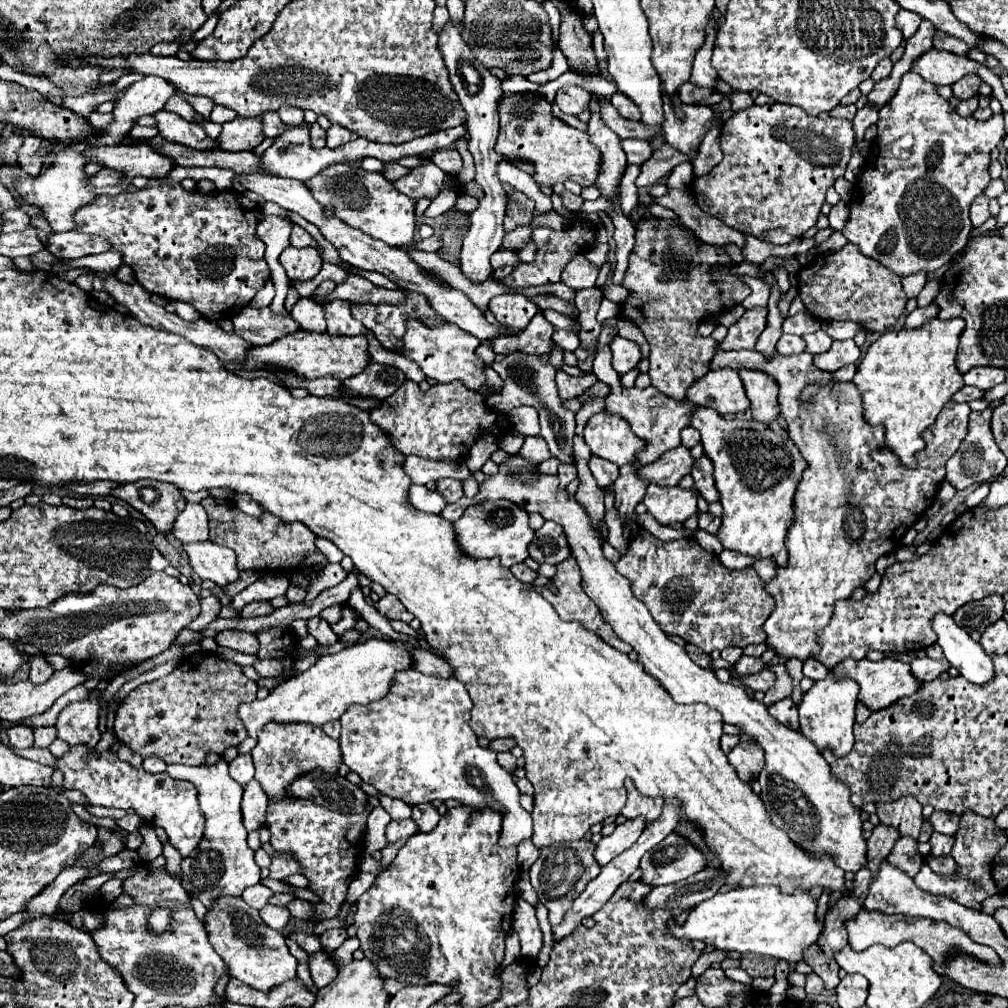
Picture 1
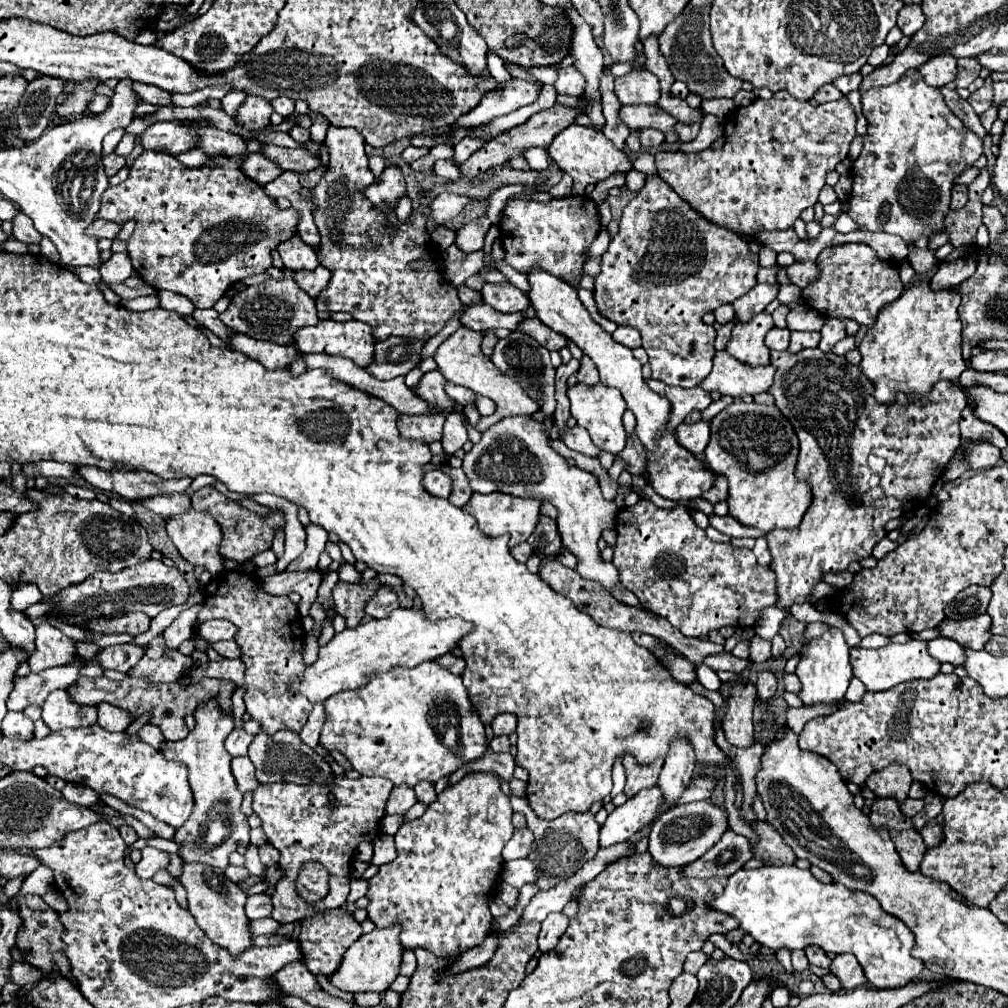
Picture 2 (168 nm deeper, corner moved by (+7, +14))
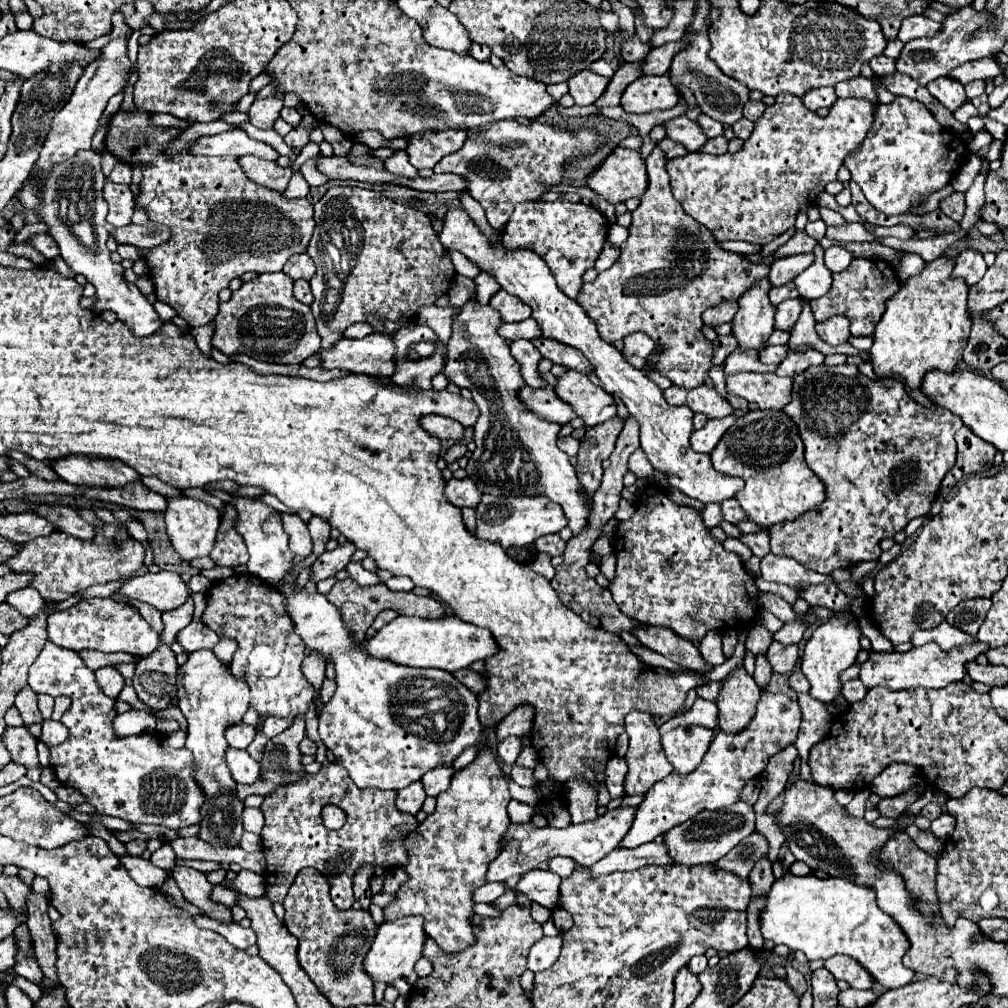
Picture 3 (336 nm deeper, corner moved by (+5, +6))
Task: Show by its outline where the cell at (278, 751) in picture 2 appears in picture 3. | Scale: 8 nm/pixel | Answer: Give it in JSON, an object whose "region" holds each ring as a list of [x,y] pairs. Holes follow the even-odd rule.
{"region":[[[297,717],[289,729],[285,729],[283,733],[279,733],[267,741],[267,745],[263,749],[263,759],[259,761],[259,765],[261,765],[259,779],[253,785],[237,785],[237,797],[241,797],[241,799],[245,799],[247,795],[263,795],[265,797],[267,793],[273,793],[277,787],[297,783],[307,775],[305,767],[301,763],[303,753],[299,749],[299,743],[305,737],[305,726],[305,719]]]}

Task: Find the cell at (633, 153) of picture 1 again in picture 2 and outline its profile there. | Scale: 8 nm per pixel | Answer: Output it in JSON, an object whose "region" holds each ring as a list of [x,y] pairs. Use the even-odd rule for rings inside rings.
{"region":[[[643,129],[641,131],[641,145],[643,147],[657,147],[665,141],[665,135],[657,129]]]}

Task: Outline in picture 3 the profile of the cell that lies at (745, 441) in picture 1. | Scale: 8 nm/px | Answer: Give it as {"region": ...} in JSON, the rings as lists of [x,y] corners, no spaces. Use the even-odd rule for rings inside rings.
{"region":[[[759,409],[737,417],[735,425],[725,431],[713,449],[711,459],[715,471],[723,475],[737,475],[745,481],[745,487],[735,497],[747,513],[747,519],[761,529],[793,521],[825,499],[825,485],[807,467],[799,431],[783,411]]]}

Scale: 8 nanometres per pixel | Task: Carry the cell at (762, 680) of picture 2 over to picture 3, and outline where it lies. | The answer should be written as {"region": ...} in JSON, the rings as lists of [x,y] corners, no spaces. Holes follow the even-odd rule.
{"region":[[[759,655],[759,657],[757,657],[753,679],[757,681],[757,685],[759,685],[761,689],[767,689],[767,685],[769,685],[769,679],[771,679],[771,665],[767,663],[765,655]]]}

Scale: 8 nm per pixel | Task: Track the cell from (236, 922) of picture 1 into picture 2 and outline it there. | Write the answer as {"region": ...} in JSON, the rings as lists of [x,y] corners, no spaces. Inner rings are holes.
{"region":[[[183,863],[179,883],[187,891],[189,913],[195,917],[197,925],[213,943],[225,947],[235,957],[241,955],[247,947],[251,947],[251,931],[249,931],[251,921],[243,911],[247,895],[233,881],[229,881],[221,869],[213,869],[211,865],[199,865],[199,863]]]}

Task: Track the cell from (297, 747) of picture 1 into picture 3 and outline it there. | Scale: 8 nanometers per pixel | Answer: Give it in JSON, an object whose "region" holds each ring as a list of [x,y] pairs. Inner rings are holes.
{"region":[[[231,575],[223,581],[215,581],[211,589],[207,591],[207,607],[201,615],[201,623],[209,629],[213,629],[219,637],[227,637],[237,641],[237,651],[233,655],[231,673],[239,679],[245,679],[245,683],[251,689],[251,707],[261,717],[299,717],[309,711],[313,705],[313,693],[315,687],[305,679],[301,671],[301,661],[305,657],[305,643],[295,633],[295,625],[287,613],[287,597],[279,593],[273,585],[267,585],[259,577],[251,575]]]}

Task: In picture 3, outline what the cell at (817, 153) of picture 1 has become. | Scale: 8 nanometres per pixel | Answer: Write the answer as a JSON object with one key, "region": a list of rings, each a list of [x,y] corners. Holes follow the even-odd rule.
{"region":[[[775,97],[775,103],[765,109],[765,113],[755,121],[751,137],[733,155],[705,155],[687,153],[683,157],[667,159],[667,173],[671,177],[671,191],[675,199],[683,205],[685,213],[695,221],[705,225],[717,241],[749,241],[757,245],[767,245],[787,229],[795,225],[797,213],[817,205],[819,195],[825,191],[829,181],[837,179],[837,171],[845,157],[863,143],[871,127],[871,109],[875,105],[863,99],[837,99],[827,117],[819,117],[803,105],[797,97]]]}

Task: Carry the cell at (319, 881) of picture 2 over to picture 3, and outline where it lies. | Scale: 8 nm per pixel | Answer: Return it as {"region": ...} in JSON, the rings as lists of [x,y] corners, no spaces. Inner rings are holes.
{"region":[[[313,867],[301,869],[295,877],[283,907],[285,907],[285,925],[299,939],[299,965],[317,985],[317,989],[329,999],[335,1007],[375,1003],[373,981],[363,973],[363,957],[371,947],[371,941],[377,933],[377,927],[363,909],[341,911],[333,905],[329,895],[329,881]],[[301,911],[309,911],[309,915],[301,921]]]}

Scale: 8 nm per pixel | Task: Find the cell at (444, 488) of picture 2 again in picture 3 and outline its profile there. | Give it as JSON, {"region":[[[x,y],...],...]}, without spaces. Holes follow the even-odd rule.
{"region":[[[449,479],[445,481],[445,497],[455,507],[477,507],[481,501],[481,493],[477,491],[475,483],[467,479]]]}

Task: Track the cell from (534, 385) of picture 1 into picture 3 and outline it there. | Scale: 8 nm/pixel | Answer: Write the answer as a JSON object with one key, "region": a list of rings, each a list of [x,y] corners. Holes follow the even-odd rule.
{"region":[[[519,339],[519,341],[513,341],[511,343],[511,355],[515,357],[515,361],[519,363],[521,367],[521,375],[525,379],[525,383],[529,387],[543,387],[547,385],[547,381],[541,377],[539,373],[539,351],[535,349],[535,345],[531,345],[531,341],[525,341],[525,339]]]}

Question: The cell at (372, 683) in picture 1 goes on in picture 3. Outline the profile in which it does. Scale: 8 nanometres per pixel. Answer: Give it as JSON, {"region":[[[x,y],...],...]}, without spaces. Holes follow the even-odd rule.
{"region":[[[395,617],[375,635],[367,637],[361,645],[371,657],[387,659],[405,667],[437,667],[443,671],[457,671],[469,667],[473,661],[483,661],[497,653],[495,639],[487,629],[479,629],[473,623],[459,621],[457,617],[421,619],[421,617]]]}

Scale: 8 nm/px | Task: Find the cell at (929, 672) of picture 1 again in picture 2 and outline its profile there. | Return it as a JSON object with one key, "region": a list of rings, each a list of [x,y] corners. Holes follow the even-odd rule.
{"region":[[[945,637],[931,639],[927,649],[941,663],[951,663],[951,665],[963,665],[965,663],[965,653],[963,653],[961,645],[957,645],[951,639],[945,639]]]}

